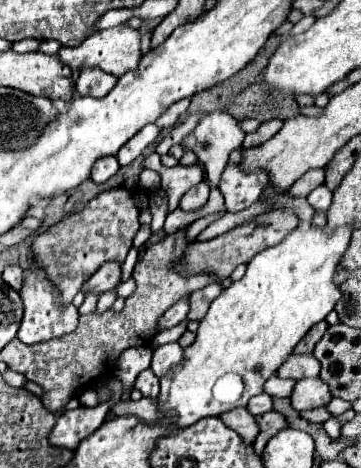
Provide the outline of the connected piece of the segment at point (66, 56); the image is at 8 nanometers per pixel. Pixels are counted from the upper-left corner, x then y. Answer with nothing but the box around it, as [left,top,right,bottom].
[58,23,140,77]

